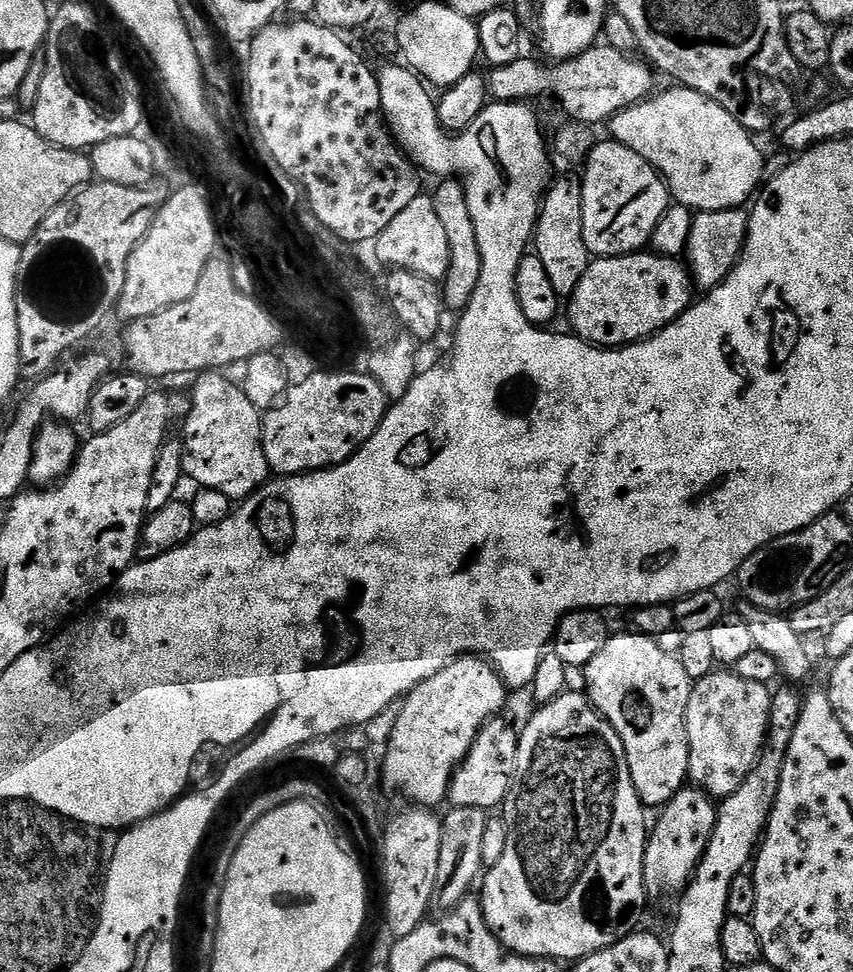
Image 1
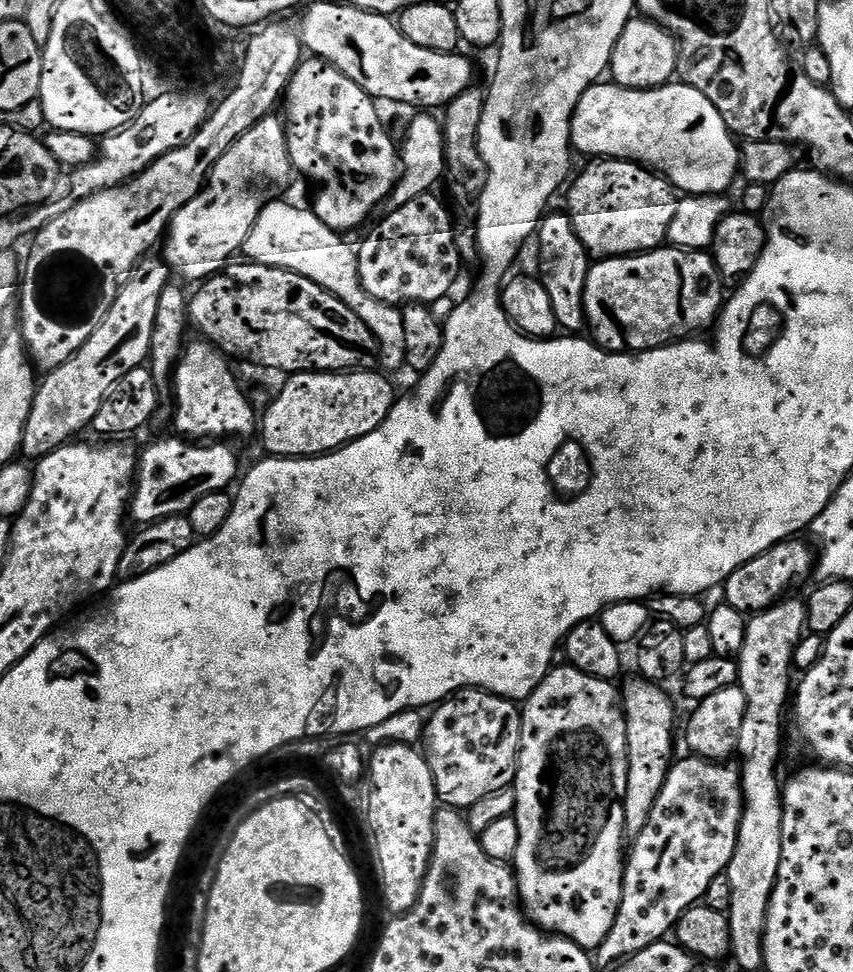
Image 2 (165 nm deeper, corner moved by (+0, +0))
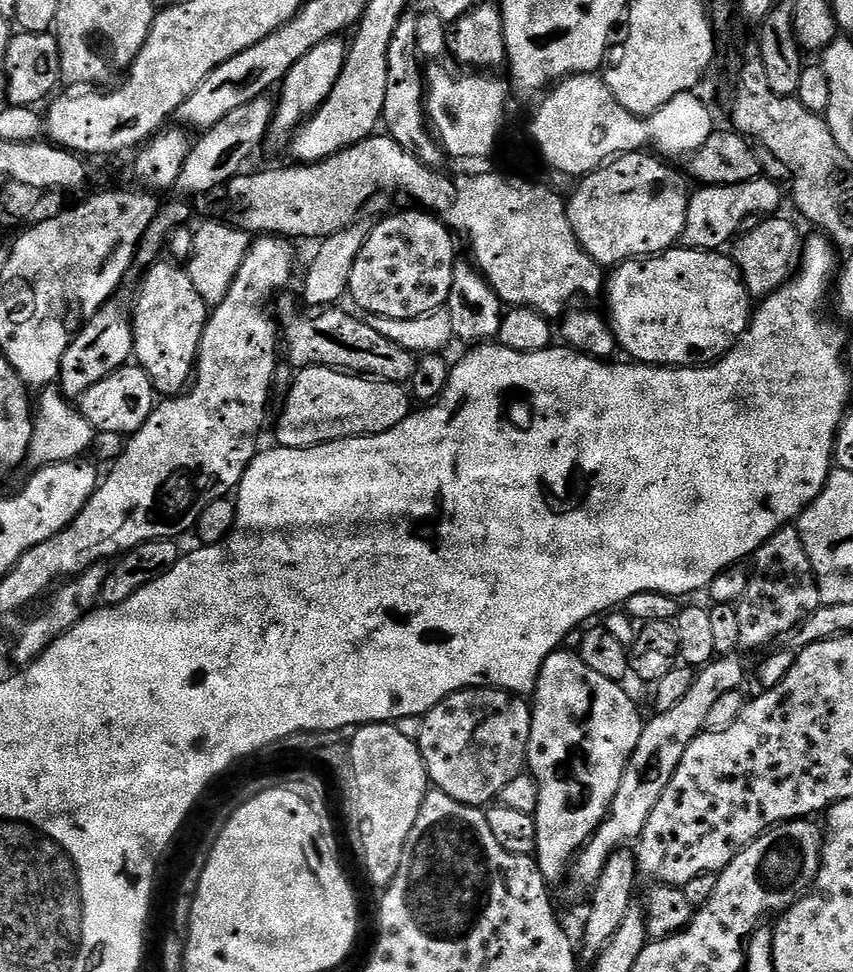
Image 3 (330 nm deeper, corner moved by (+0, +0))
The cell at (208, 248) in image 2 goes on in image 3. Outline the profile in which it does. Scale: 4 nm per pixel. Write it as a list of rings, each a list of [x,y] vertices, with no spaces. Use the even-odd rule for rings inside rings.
[[[333,38],[318,42],[318,46],[310,50],[310,54],[298,58],[298,62],[290,66],[278,88],[280,97],[275,97],[274,100],[274,115],[270,129],[270,140],[274,143],[287,145],[296,129],[319,110],[322,102],[326,102],[330,90],[334,90],[334,82],[338,82],[344,69],[344,60],[348,56],[348,44],[342,41],[343,39]]]

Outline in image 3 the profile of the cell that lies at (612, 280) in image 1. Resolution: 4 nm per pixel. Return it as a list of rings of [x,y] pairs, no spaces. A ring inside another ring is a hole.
[[[673,246],[658,256],[626,260],[623,264],[613,267],[606,280],[607,296],[608,312],[606,311],[606,316],[612,325],[612,332],[616,335],[619,351],[625,352],[628,355],[625,357],[631,358],[637,364],[654,364],[662,368],[698,368],[706,364],[715,364],[720,357],[732,349],[746,331],[754,311],[753,297],[748,295],[748,288],[744,285],[744,279],[740,277],[740,271],[736,268],[736,262],[731,255],[720,250],[701,250],[683,246]]]

